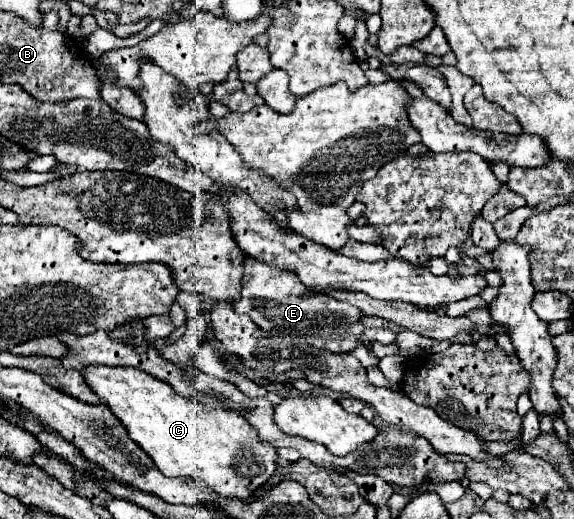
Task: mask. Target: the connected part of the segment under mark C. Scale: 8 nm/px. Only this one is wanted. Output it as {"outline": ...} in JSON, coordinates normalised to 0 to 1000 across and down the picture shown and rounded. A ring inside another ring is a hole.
{"outline":[[[159,705],[148,732],[287,917],[350,925],[382,956],[430,963],[483,909],[483,867],[455,852],[409,790],[354,786],[350,775],[312,763],[284,732],[228,705]]]}

